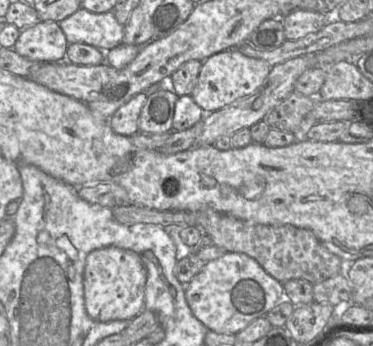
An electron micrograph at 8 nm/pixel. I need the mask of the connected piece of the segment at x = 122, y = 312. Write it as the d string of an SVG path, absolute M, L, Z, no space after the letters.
M108 246L91 251L84 269L84 302L87 314L95 321L132 320L145 302L146 268L138 253Z

